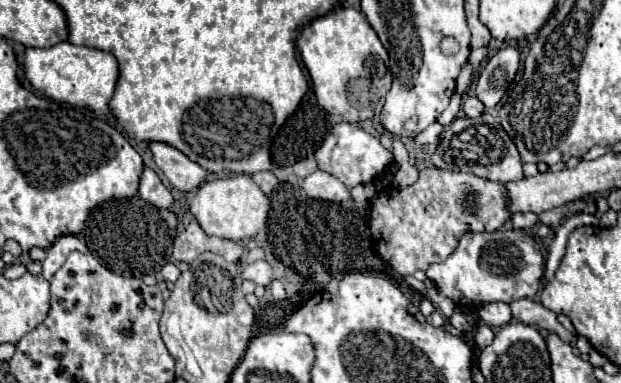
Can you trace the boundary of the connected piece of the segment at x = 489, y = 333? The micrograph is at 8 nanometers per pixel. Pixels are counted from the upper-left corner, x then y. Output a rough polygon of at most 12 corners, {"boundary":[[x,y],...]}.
{"boundary":[[479,325],[475,343],[481,347],[493,341],[495,333],[489,325]]}

